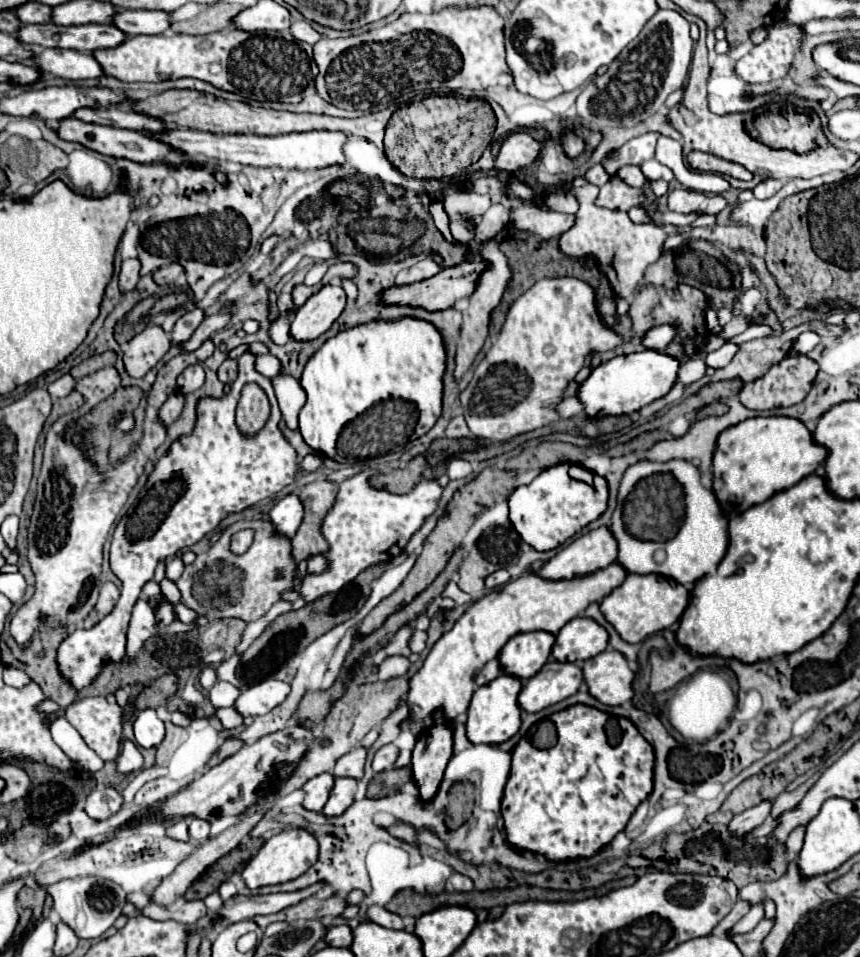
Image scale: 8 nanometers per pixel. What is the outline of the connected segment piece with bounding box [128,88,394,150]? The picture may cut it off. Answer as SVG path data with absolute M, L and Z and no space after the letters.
M166 90L156 96L148 96L144 100L130 100L128 102L134 112L146 114L152 118L162 120L168 126L178 128L192 128L192 130L204 130L212 134L258 134L258 136L278 136L278 134L292 134L292 132L312 132L312 130L338 130L338 132L352 132L358 136L368 138L372 144L378 146L378 150L384 150L382 138L384 128L394 112L394 108L386 108L374 114L366 114L362 118L332 118L324 114L294 114L294 112L278 112L268 108L254 108L246 102L234 102L224 100L206 92L198 90Z

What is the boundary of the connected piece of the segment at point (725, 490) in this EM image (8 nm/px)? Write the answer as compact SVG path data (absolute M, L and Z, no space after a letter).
M748 418L734 428L726 428L718 438L714 452L714 494L726 514L740 514L810 476L826 456L828 450L812 438L812 432L798 418Z

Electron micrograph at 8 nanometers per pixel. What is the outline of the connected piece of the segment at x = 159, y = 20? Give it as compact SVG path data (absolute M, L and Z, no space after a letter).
M122 10L116 12L112 18L112 24L122 30L124 34L136 36L136 34L160 34L168 30L168 14L158 10Z

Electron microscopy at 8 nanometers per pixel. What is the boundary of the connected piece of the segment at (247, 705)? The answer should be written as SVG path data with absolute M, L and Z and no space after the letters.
M270 676L262 684L244 690L236 700L236 708L242 716L268 714L272 708L282 704L288 694L290 694L290 684Z

